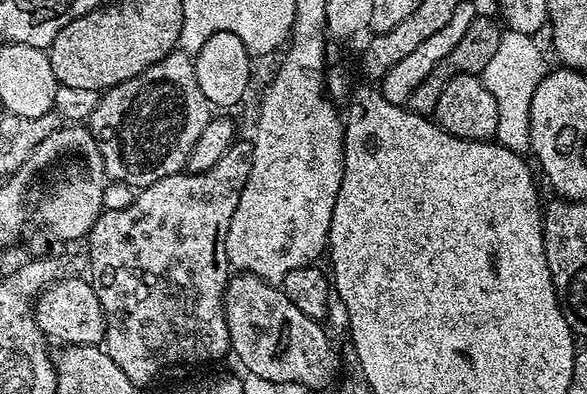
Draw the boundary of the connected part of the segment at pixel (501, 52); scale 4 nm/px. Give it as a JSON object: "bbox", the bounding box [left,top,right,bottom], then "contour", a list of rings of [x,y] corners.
{"bbox":[482,31,550,155],"contour":[[[504,31],[500,34],[498,51],[486,63],[482,80],[486,91],[494,95],[494,103],[498,103],[498,131],[495,140],[502,147],[521,155],[527,154],[532,147],[530,139],[530,103],[534,99],[534,91],[538,91],[538,83],[542,83],[544,74],[549,72],[550,65],[544,62],[544,53],[535,45],[531,36]]]}

